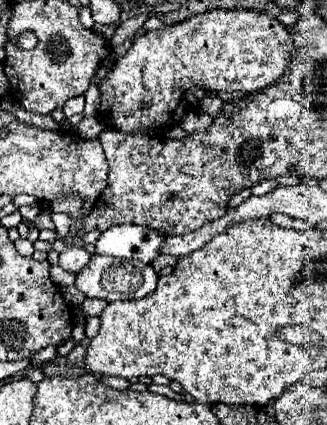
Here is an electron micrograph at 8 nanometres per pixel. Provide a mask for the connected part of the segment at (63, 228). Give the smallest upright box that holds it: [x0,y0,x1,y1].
[51,212,72,239]

